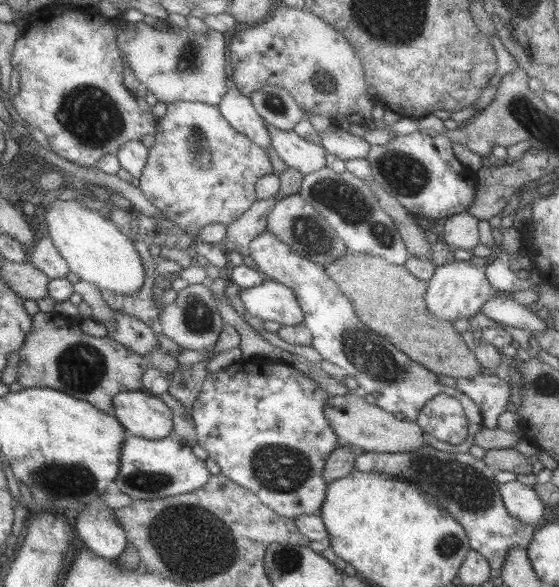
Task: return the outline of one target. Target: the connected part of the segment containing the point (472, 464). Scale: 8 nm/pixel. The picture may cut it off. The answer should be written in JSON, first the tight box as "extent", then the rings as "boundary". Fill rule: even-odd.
{"extent":[352,444,540,569],"boundary":[[[427,444],[418,450],[403,453],[363,451],[356,457],[352,472],[396,475],[404,482],[419,485],[421,491],[429,493],[441,509],[461,524],[468,546],[479,552],[491,569],[502,566],[504,555],[510,547],[526,549],[533,532],[540,525],[523,525],[506,512],[499,493],[500,483],[493,478],[494,468],[485,465],[482,459],[471,457],[469,453],[438,451]]]}

